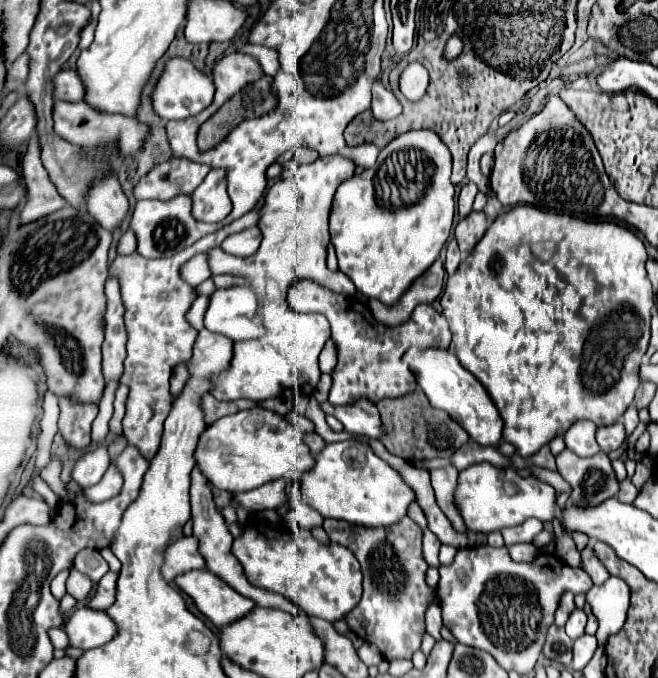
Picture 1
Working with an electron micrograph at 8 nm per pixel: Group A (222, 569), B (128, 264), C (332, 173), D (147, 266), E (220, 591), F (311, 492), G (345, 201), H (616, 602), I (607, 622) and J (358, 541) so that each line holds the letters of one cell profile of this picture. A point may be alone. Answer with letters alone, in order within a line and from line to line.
A
B D
C
E
F
G
H I
J

